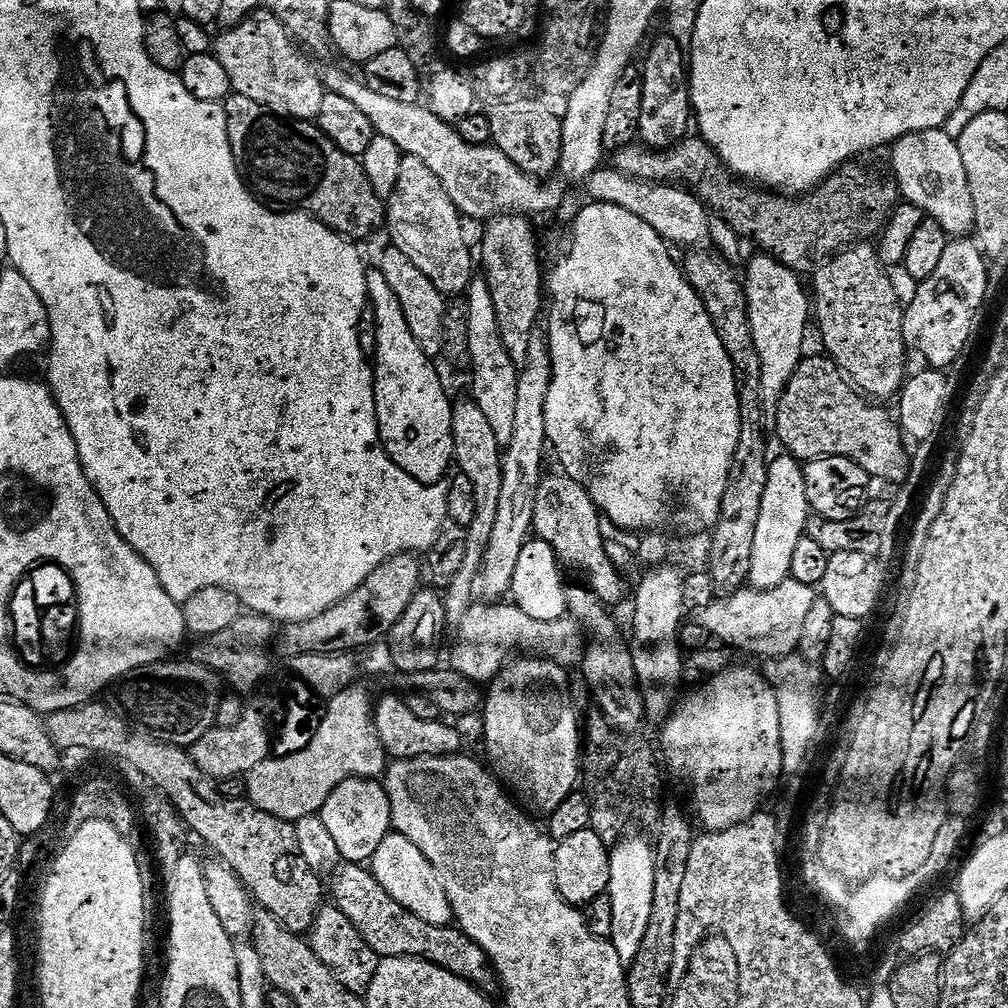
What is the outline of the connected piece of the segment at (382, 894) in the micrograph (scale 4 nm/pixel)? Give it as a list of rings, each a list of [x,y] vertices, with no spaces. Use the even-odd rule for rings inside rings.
[[[341,863],[340,867],[331,873],[330,880],[332,880],[330,896],[331,899],[332,896],[336,899],[333,900],[335,907],[340,908],[342,914],[346,914],[346,918],[350,918],[350,922],[354,922],[358,934],[362,934],[362,938],[366,938],[366,946],[370,946],[370,950],[374,950],[380,957],[413,956],[415,960],[429,960],[432,964],[442,966],[442,970],[450,970],[450,974],[470,982],[485,994],[497,991],[498,977],[492,965],[488,963],[488,955],[465,932],[460,931],[459,927],[443,928],[442,926],[430,926],[430,922],[422,922],[422,918],[418,918],[418,914],[410,914],[410,910],[398,906],[398,902],[394,902],[394,898],[390,898],[390,894],[386,894],[386,890],[382,890],[382,886],[378,886],[378,882],[364,864]]]

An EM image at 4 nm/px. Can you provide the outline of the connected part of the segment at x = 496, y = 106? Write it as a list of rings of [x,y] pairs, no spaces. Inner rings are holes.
[[[517,98],[501,99],[493,103],[492,109],[487,109],[486,114],[490,118],[490,134],[492,144],[514,166],[518,166],[523,172],[532,176],[548,178],[560,167],[562,158],[562,126],[564,125],[561,113],[555,112],[543,99],[540,100],[516,100]]]

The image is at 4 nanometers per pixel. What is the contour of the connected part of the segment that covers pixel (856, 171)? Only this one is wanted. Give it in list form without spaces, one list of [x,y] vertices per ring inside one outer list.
[[[696,134],[689,135],[672,148],[663,150],[637,142],[625,148],[615,149],[614,156],[616,156],[614,167],[618,172],[625,172],[628,176],[639,180],[653,180],[656,184],[673,183],[687,188],[704,203],[711,215],[724,219],[738,234],[752,240],[757,249],[775,257],[791,272],[797,274],[815,273],[816,269],[845,248],[879,237],[896,205],[902,200],[900,186],[891,175],[879,176],[878,173],[856,164],[860,162],[841,164],[835,172],[831,172],[819,186],[807,194],[781,194],[779,191],[757,186],[731,172],[717,152]]]

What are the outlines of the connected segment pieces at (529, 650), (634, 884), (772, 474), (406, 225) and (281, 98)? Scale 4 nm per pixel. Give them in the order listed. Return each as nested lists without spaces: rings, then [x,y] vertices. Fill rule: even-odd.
[[[476,602],[473,603],[471,610],[466,614],[466,618],[458,625],[460,632],[460,641],[456,644],[456,649],[452,652],[451,667],[466,678],[470,678],[477,686],[488,686],[505,668],[517,654],[535,654],[537,657],[543,657],[545,660],[551,660],[567,670],[572,670],[576,664],[583,661],[586,651],[586,632],[585,629],[565,614],[560,620],[551,620],[542,622],[538,618],[530,618],[514,602]]]
[[[625,835],[619,844],[611,849],[610,886],[606,895],[614,909],[614,927],[610,930],[610,939],[618,958],[627,966],[638,958],[642,938],[646,938],[646,926],[650,926],[650,910],[654,907],[654,870],[656,854],[651,839],[643,840],[640,836]]]
[[[780,454],[773,459],[768,466],[768,477],[766,478],[766,494],[762,494],[762,510],[758,514],[758,527],[754,529],[754,554],[750,554],[750,574],[748,584],[753,588],[773,588],[783,580],[790,577],[790,561],[792,561],[794,550],[798,542],[806,535],[810,509],[806,498],[806,478],[801,461],[794,456]]]
[[[405,156],[402,158],[402,166],[398,173],[398,186],[394,186],[391,196],[386,200],[386,233],[390,239],[391,247],[402,250],[445,298],[456,298],[459,294],[467,293],[469,284],[474,279],[472,273],[472,260],[474,264],[474,252],[468,249],[468,240],[464,237],[464,224],[459,210],[450,202],[450,194],[446,194],[442,182],[438,182],[438,174],[430,170],[419,158]]]
[[[257,10],[241,24],[223,29],[219,34],[221,36],[217,35],[214,40],[214,54],[226,74],[230,74],[235,95],[254,98],[254,102],[266,106],[277,116],[315,121],[326,91],[321,73],[312,69],[301,45],[292,39],[274,13]]]

